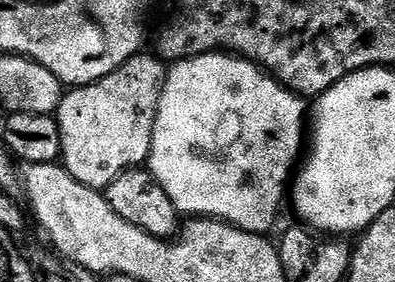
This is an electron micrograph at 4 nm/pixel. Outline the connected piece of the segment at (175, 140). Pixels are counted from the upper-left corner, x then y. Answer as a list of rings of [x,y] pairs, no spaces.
[[[232,53],[178,59],[168,68],[159,97],[147,169],[182,216],[219,219],[265,235],[277,223],[281,202],[286,202],[294,178],[293,166],[301,155],[301,142],[307,139],[305,103],[302,96],[286,89],[250,59]]]

